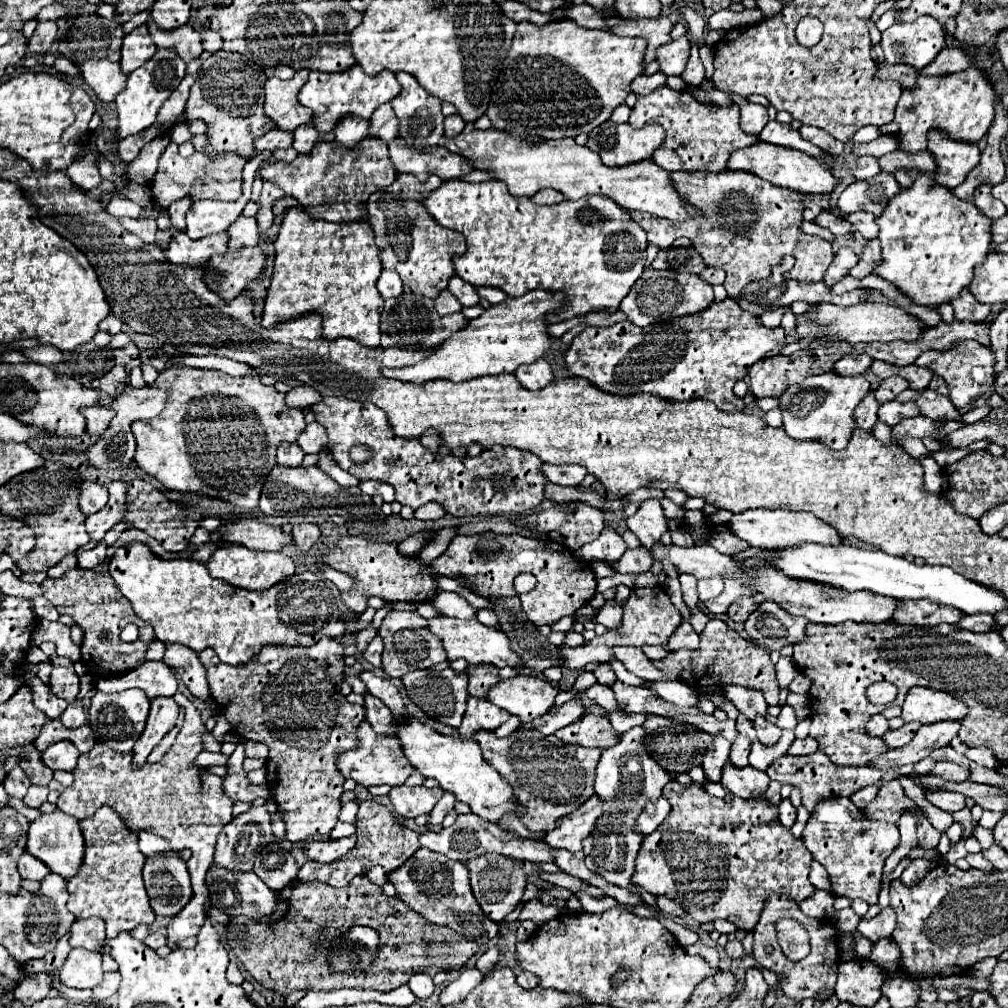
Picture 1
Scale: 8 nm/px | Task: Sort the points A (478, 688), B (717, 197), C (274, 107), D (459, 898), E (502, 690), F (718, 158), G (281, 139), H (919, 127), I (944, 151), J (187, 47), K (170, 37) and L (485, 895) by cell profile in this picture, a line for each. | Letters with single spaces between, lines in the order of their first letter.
A
B
C
D
E
F
G
H
I
J K
L

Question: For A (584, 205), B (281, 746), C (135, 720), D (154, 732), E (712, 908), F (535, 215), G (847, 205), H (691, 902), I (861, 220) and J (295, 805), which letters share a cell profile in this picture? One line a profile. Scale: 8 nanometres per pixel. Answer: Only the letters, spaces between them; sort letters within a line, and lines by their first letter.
A F
B J
C
D
E H
G
I

